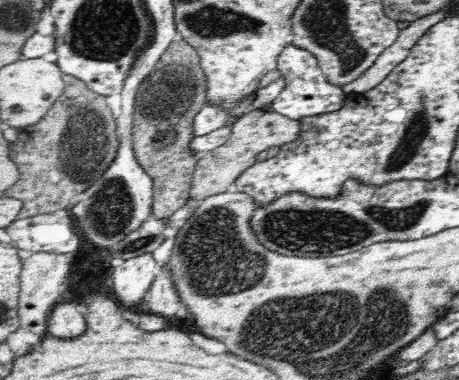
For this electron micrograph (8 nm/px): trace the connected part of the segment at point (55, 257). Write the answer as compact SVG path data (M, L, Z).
M35 253L27 263L22 265L20 292L18 297L18 317L20 327L31 332L37 338L43 339L49 335L48 318L53 309L63 301L59 287L63 285L68 274L71 272L72 261L68 261L63 254Z

